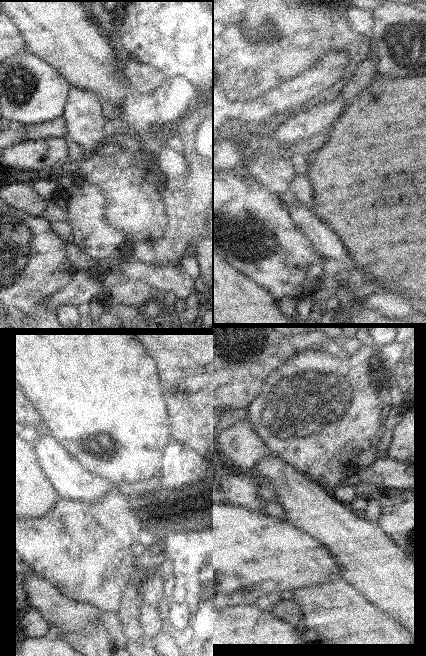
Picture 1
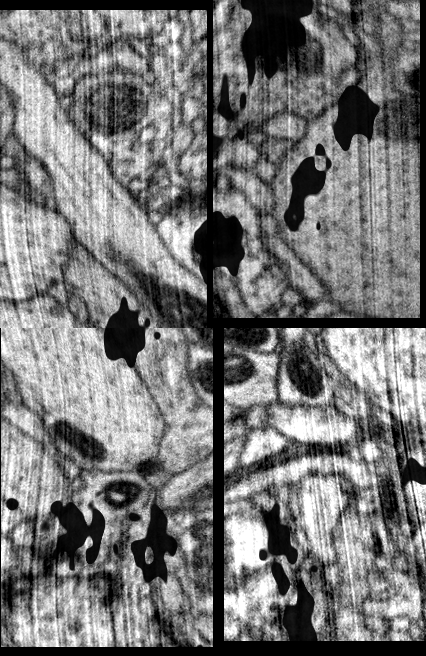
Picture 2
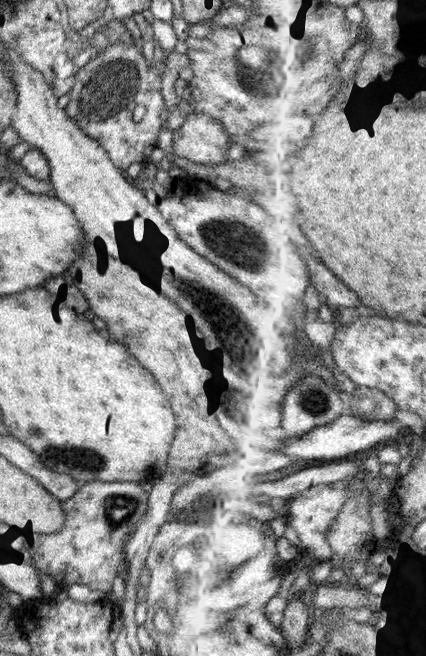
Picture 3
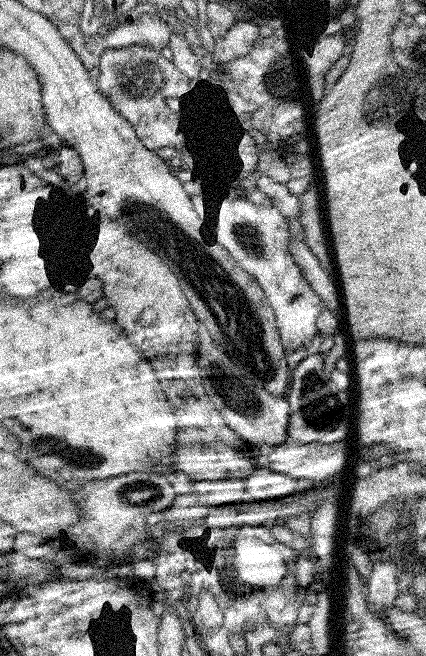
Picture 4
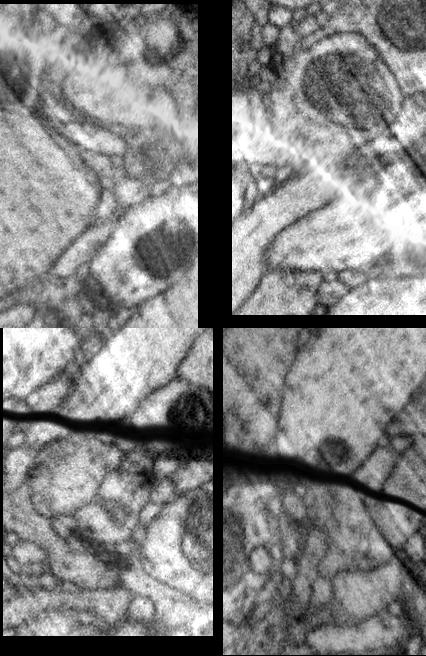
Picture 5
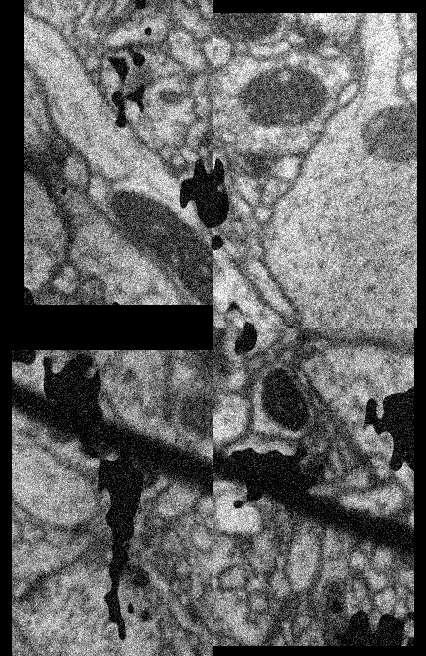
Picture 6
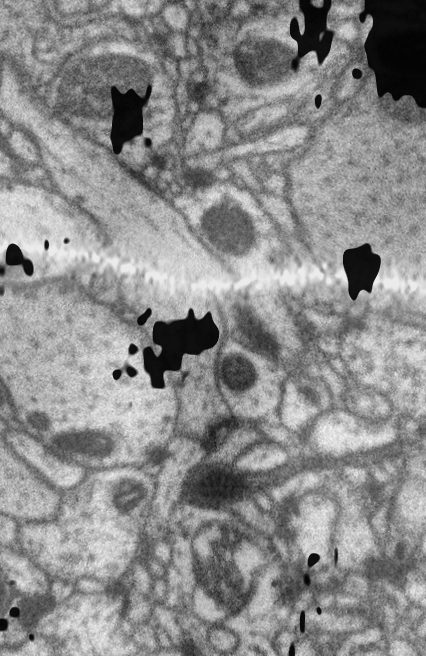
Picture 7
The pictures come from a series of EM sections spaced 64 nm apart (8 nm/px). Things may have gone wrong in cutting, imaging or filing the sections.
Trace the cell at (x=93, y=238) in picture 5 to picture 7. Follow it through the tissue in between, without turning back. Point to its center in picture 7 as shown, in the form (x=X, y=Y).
(x=278, y=208)

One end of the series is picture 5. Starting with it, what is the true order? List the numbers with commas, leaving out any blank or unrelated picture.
5, 1, 7, 3, 2, 4, 6

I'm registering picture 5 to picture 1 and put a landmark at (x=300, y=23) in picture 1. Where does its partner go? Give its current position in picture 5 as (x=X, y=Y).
(x=116, y=55)

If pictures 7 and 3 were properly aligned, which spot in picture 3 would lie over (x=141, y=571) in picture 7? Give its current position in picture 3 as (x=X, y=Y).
(x=123, y=590)

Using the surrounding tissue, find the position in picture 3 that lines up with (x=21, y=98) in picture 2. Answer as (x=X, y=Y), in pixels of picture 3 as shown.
(x=24, y=99)

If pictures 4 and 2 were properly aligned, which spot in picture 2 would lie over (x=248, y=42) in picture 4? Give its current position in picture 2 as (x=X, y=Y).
(x=228, y=13)

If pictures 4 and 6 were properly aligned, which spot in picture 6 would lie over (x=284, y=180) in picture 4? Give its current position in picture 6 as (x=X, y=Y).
(x=253, y=204)

